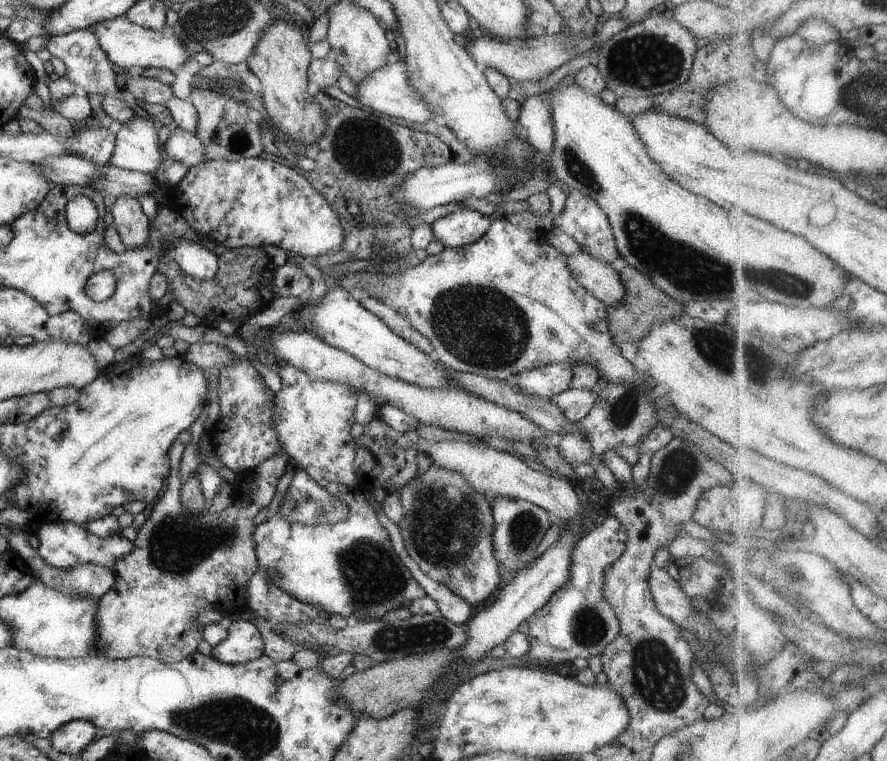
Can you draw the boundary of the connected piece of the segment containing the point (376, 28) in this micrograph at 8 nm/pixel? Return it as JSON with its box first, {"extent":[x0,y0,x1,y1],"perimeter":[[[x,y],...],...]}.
{"extent":[326,1,393,83],"perimeter":[[[338,1],[328,7],[327,17],[329,25],[326,40],[332,50],[331,56],[355,83],[365,81],[367,74],[388,65],[392,60],[390,54],[393,44],[386,38],[386,28],[367,8]]]}

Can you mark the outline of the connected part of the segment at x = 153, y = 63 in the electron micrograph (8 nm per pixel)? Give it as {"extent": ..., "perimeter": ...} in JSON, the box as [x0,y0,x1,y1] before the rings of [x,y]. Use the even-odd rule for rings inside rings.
{"extent":[88,15,193,72],"perimeter":[[[120,15],[89,25],[88,30],[96,35],[102,50],[107,54],[108,60],[113,65],[122,66],[122,68],[129,69],[140,66],[140,68],[149,69],[154,67],[173,72],[180,68],[184,62],[188,62],[188,58],[193,57],[187,51],[187,47],[177,38],[175,26],[166,25],[164,28],[155,31],[137,25],[130,21],[128,17]]]}

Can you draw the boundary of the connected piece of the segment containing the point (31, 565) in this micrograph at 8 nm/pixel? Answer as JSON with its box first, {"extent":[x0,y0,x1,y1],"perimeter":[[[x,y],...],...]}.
{"extent":[8,534,116,601],"perimeter":[[[12,534],[8,538],[9,546],[16,552],[25,562],[27,568],[33,574],[35,579],[43,582],[47,587],[60,591],[65,595],[76,595],[80,597],[92,597],[97,601],[99,598],[106,594],[110,589],[114,588],[116,576],[113,569],[102,565],[95,565],[90,563],[77,564],[69,569],[61,569],[57,566],[51,565],[45,561],[38,553],[30,547],[28,542],[29,536],[26,534]]]}

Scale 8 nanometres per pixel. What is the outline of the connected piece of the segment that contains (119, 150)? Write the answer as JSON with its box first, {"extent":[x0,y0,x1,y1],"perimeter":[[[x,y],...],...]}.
{"extent":[109,116,164,175],"perimeter":[[[137,116],[121,123],[119,132],[115,134],[115,149],[109,163],[130,171],[155,175],[164,152],[158,139],[158,128],[159,125],[152,119]]]}

